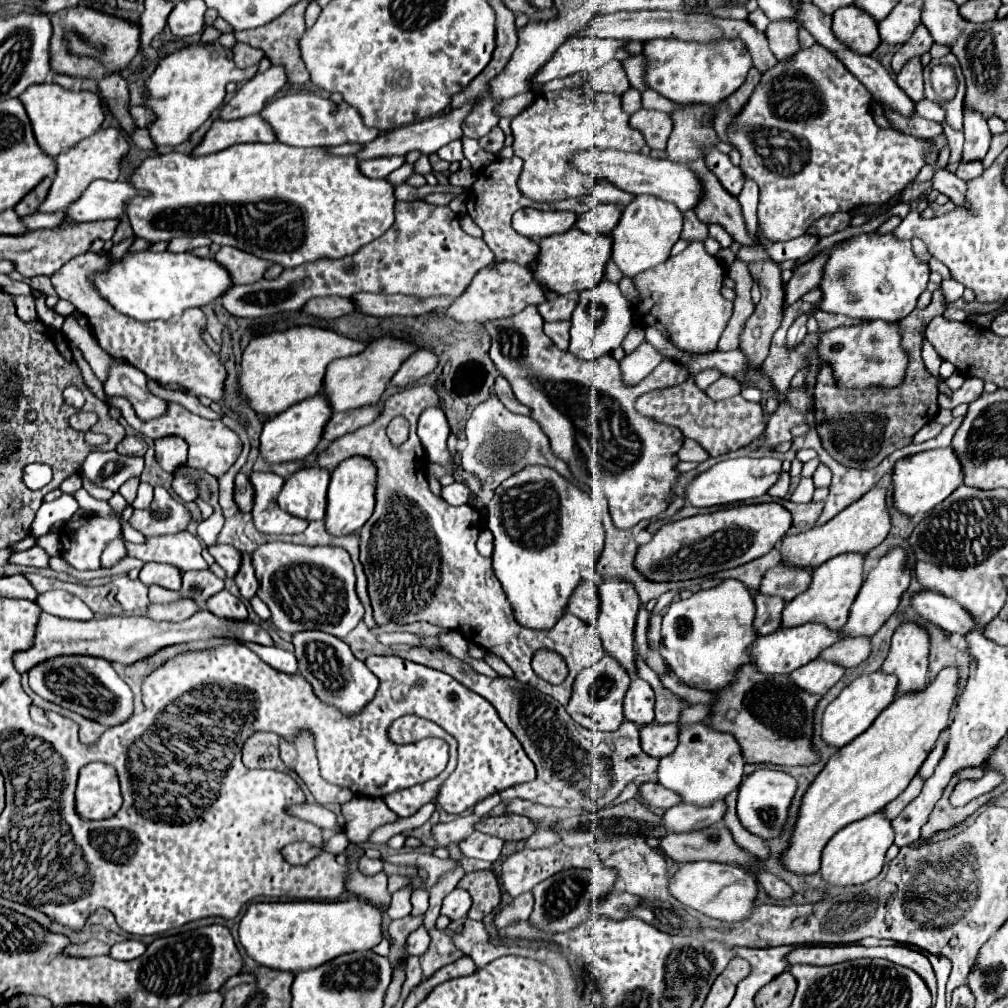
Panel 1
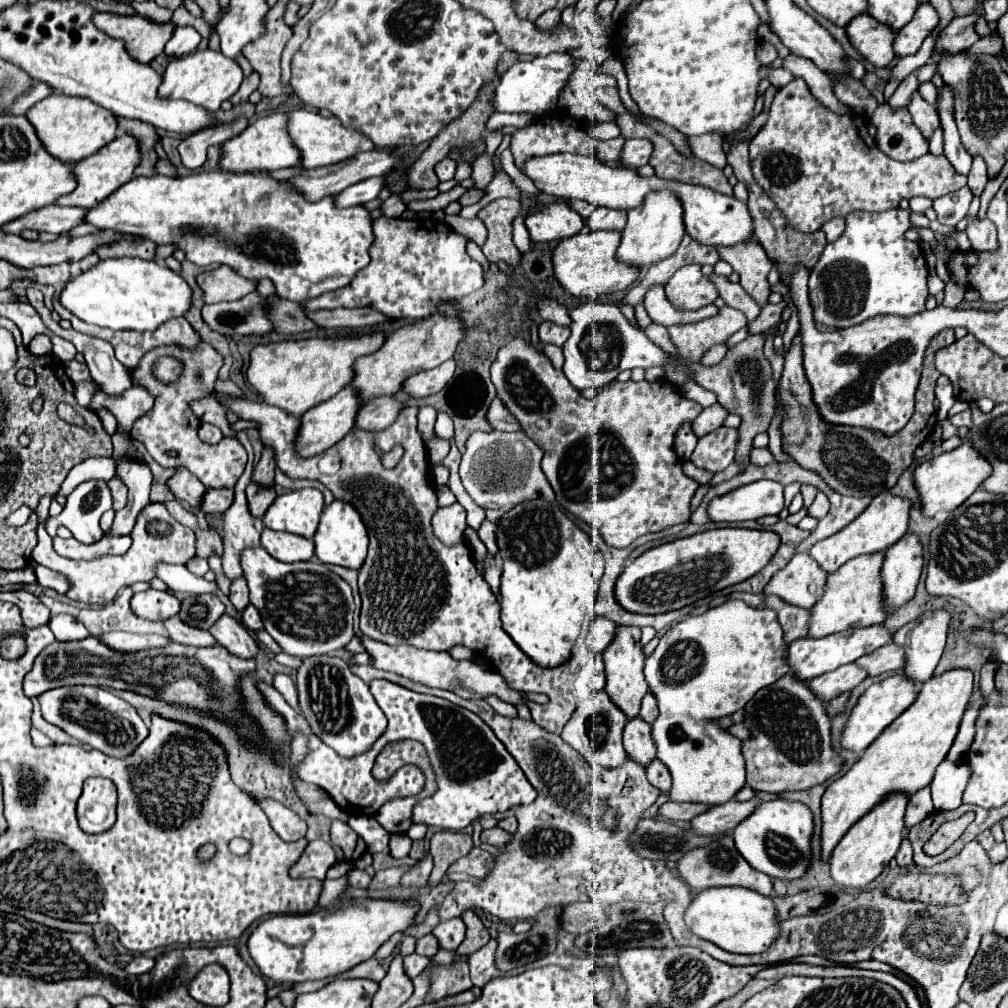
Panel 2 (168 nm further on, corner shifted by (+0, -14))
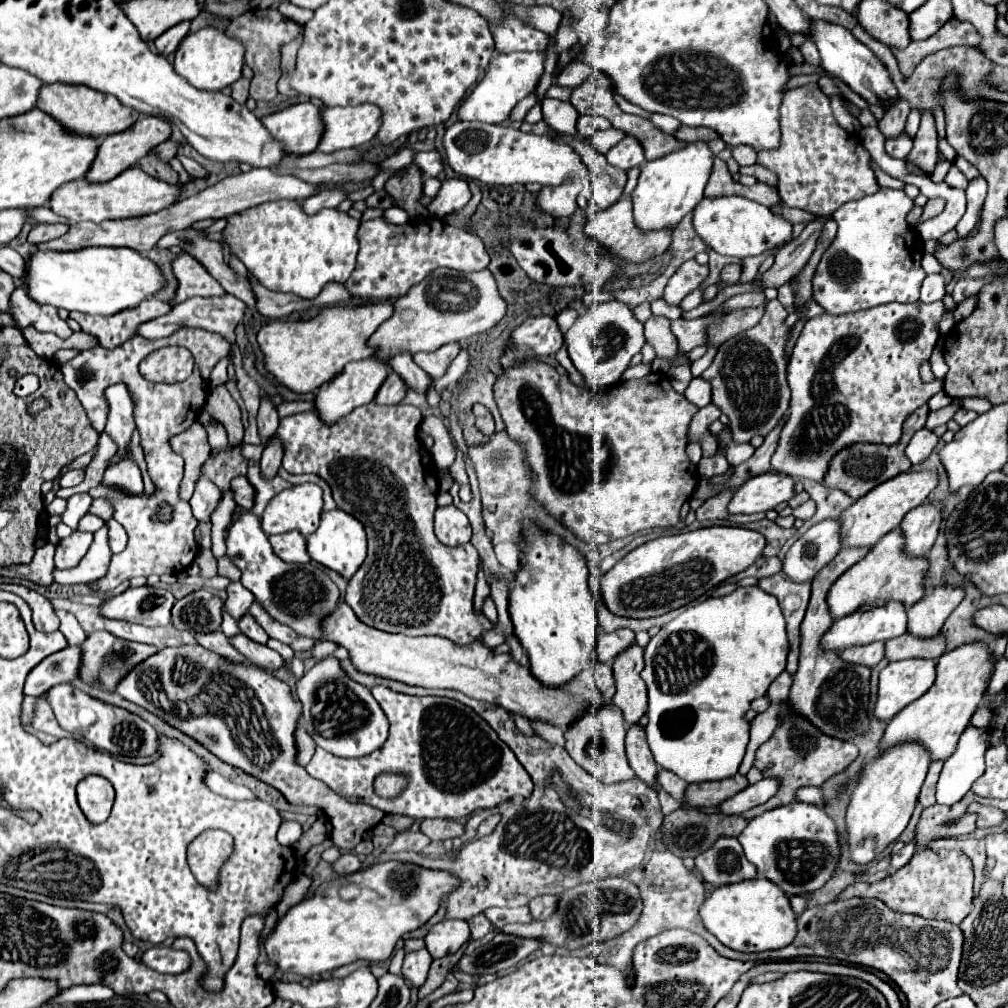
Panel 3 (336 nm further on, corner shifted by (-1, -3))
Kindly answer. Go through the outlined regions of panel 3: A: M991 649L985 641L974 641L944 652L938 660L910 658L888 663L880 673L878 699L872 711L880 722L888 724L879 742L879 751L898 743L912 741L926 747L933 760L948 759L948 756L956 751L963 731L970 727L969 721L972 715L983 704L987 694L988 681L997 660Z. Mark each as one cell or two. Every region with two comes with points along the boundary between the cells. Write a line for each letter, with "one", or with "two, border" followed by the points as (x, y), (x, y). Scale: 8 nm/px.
A: two, border (937, 660), (933, 684), (887, 722)

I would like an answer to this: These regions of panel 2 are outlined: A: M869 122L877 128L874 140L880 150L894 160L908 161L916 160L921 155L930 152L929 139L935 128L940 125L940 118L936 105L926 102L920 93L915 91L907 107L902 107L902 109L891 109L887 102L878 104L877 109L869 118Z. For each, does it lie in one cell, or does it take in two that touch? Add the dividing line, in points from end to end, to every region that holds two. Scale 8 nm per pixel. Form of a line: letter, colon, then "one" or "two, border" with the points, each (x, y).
A: two, border (906, 107), (914, 125), (928, 139)

